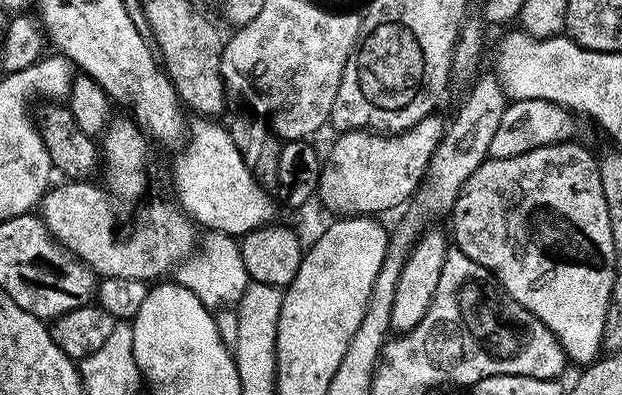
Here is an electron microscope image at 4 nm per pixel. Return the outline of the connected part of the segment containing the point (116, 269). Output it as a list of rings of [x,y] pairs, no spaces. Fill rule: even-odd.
[[[66,179],[65,184],[54,183],[41,198],[39,215],[54,240],[71,253],[76,260],[81,260],[93,271],[97,278],[135,278],[146,282],[157,282],[162,279],[165,271],[177,268],[185,257],[195,251],[199,240],[199,232],[192,220],[181,211],[176,203],[168,204],[165,200],[153,200],[145,204],[137,212],[129,232],[120,236],[117,224],[113,221],[114,197],[100,183],[93,184],[89,180]]]

